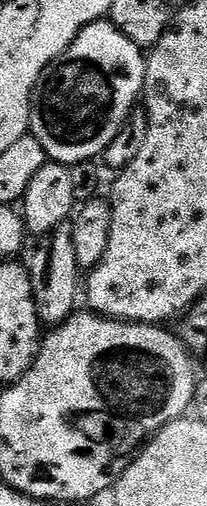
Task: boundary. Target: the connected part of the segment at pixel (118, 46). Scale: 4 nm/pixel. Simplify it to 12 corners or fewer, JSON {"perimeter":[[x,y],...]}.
{"perimeter":[[111,19],[40,75],[31,135],[49,161],[103,157],[144,90]]}

